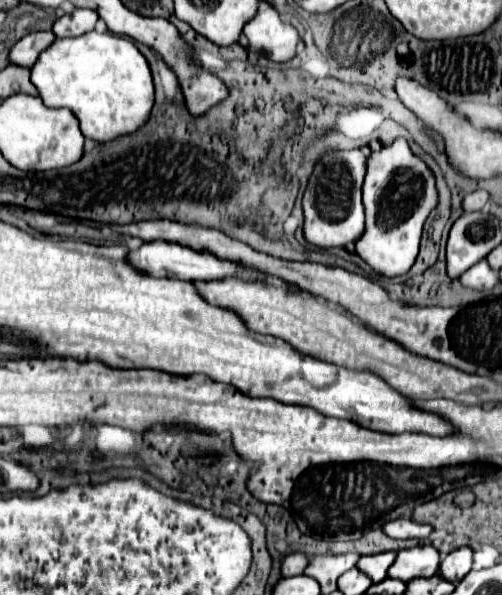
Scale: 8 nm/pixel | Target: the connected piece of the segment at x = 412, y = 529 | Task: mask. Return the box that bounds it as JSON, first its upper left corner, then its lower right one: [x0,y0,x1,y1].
[384,518,432,538]

